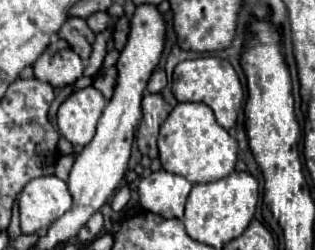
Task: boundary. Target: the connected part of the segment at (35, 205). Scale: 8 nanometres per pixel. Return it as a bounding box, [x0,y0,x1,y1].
[19,177,71,233]

